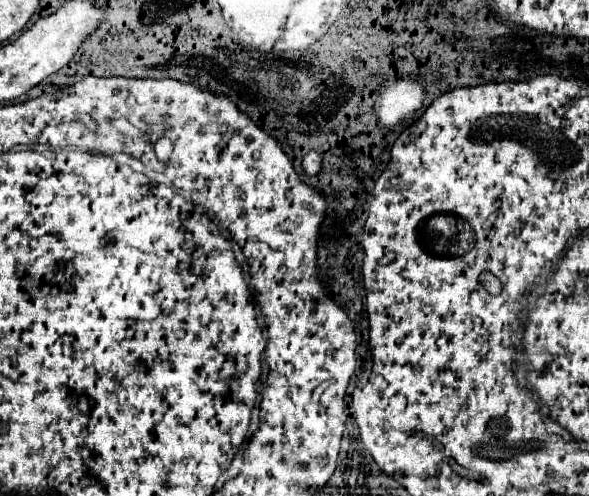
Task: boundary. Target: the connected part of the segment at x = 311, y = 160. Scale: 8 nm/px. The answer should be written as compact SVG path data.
M309 152L305 158L303 158L303 172L307 176L317 176L321 170L321 164L319 164L319 154L317 152Z

